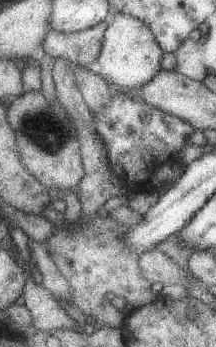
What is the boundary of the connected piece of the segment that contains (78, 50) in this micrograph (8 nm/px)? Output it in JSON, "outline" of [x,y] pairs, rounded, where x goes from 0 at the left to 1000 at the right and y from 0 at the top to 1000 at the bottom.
{"outline":[[[491,55],[449,75],[352,95],[310,98],[250,86],[218,101],[199,141],[245,167],[306,167],[366,193],[444,196],[509,61],[523,55]]]}

